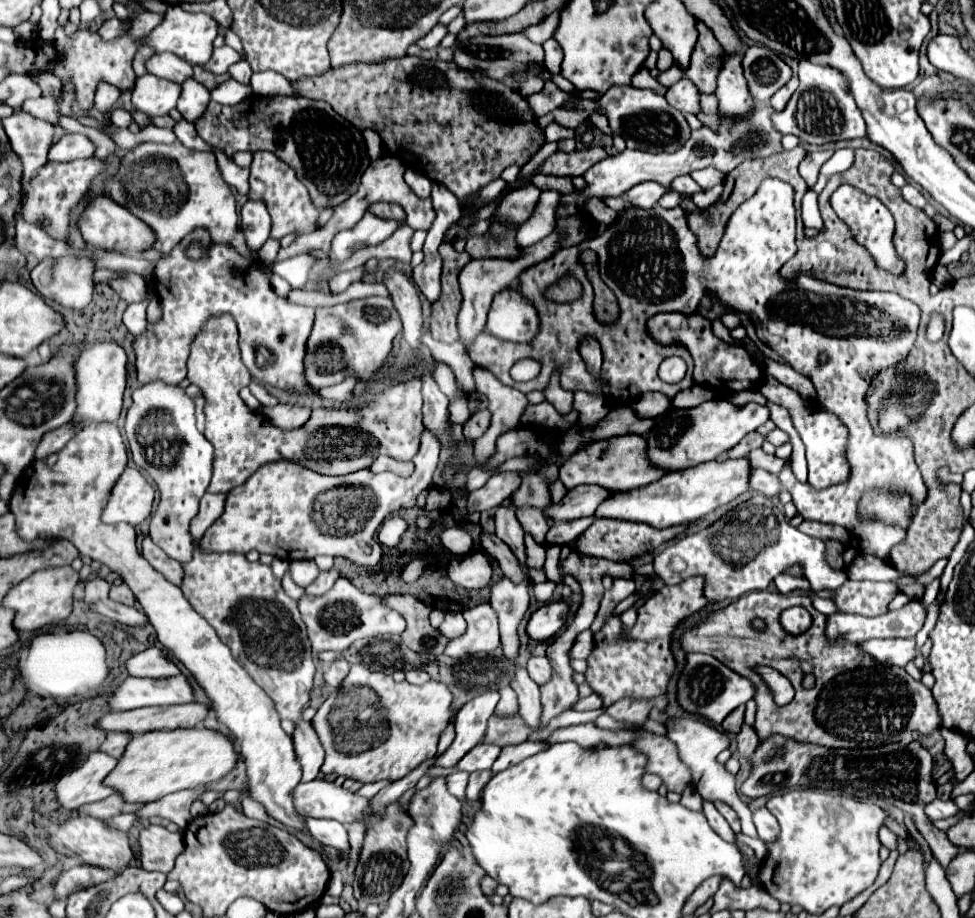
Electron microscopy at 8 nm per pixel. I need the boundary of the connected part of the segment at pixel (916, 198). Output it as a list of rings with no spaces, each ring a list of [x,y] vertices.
[[[905,184],[905,186],[901,188],[901,196],[903,196],[905,202],[909,202],[909,204],[915,206],[915,208],[923,208],[923,206],[927,204],[927,200],[923,198],[923,194],[921,194],[917,188],[913,188],[911,184]]]

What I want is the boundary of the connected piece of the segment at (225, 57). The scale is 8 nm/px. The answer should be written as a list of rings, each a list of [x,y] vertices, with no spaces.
[[[223,46],[223,48],[215,48],[213,58],[205,64],[205,68],[211,70],[213,74],[225,74],[227,68],[239,60],[241,60],[241,54],[237,50],[233,50],[231,46]]]

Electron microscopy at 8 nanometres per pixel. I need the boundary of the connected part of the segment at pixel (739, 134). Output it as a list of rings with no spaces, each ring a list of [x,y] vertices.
[[[761,106],[737,122],[721,118],[717,132],[711,132],[707,126],[701,126],[699,130],[691,132],[691,138],[687,140],[687,144],[681,150],[677,150],[675,154],[665,154],[663,158],[657,158],[657,154],[643,152],[643,150],[625,150],[625,152],[615,154],[615,156],[609,156],[609,158],[593,164],[583,174],[583,178],[587,182],[585,190],[575,190],[573,194],[567,194],[561,198],[561,204],[557,208],[557,218],[581,212],[583,204],[591,196],[597,196],[597,198],[623,196],[629,188],[633,188],[639,182],[653,180],[653,182],[667,186],[677,176],[691,174],[693,170],[701,170],[701,168],[709,168],[709,166],[727,174],[727,172],[735,170],[735,162],[739,166],[747,158],[767,158],[767,156],[779,154],[779,152],[783,152],[783,146],[781,146],[783,136],[777,132],[777,128],[771,122],[773,112],[775,110],[771,106]]]

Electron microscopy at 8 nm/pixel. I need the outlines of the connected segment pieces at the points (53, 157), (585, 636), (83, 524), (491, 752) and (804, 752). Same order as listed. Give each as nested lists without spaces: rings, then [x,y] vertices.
[[[65,134],[57,144],[51,146],[47,162],[71,162],[77,158],[93,156],[93,142],[83,134]]]
[[[585,630],[585,632],[581,632],[575,638],[575,642],[573,642],[571,650],[569,650],[569,656],[571,658],[587,658],[591,648],[593,648],[593,632],[591,630]]]
[[[91,422],[73,436],[73,442],[67,442],[67,446],[57,454],[33,462],[19,476],[9,502],[9,510],[17,520],[17,534],[27,542],[43,536],[67,538],[77,546],[81,556],[89,556],[121,574],[135,598],[141,602],[159,642],[189,668],[199,686],[211,698],[217,720],[237,738],[241,756],[247,764],[249,796],[265,806],[269,818],[301,832],[305,828],[305,818],[293,804],[293,790],[301,782],[301,764],[293,748],[293,738],[279,724],[273,700],[249,678],[239,662],[235,662],[231,650],[219,640],[205,618],[193,610],[181,588],[167,582],[137,552],[135,528],[129,524],[105,524],[101,520],[109,490],[125,466],[127,448],[119,426],[115,422]]]
[[[479,742],[473,750],[469,750],[457,764],[459,770],[465,770],[465,772],[475,772],[475,770],[489,770],[495,762],[495,758],[499,756],[501,748],[499,746],[493,746],[493,744],[485,744],[485,742]]]
[[[773,734],[765,740],[759,740],[759,746],[751,754],[749,776],[743,780],[739,794],[747,798],[759,798],[767,794],[791,792],[791,788],[825,788],[839,790],[841,794],[863,802],[885,802],[883,806],[897,806],[915,816],[915,824],[931,846],[933,858],[941,864],[941,868],[945,868],[959,854],[959,850],[947,840],[945,832],[939,832],[923,814],[925,802],[935,798],[931,768],[933,758],[919,742],[911,742],[907,746],[887,744],[869,750],[833,750]]]

